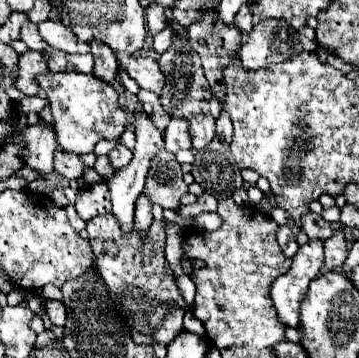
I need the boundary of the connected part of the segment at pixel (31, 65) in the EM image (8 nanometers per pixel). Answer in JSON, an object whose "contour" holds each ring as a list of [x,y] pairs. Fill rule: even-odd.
{"contour":[[[40,51],[22,53],[20,63],[18,63],[18,79],[16,79],[18,91],[22,91],[24,95],[44,97],[44,93],[38,93],[38,85],[34,83],[34,79],[38,75],[42,75],[44,71],[48,71],[48,63],[46,63],[44,53],[40,53]]]}

